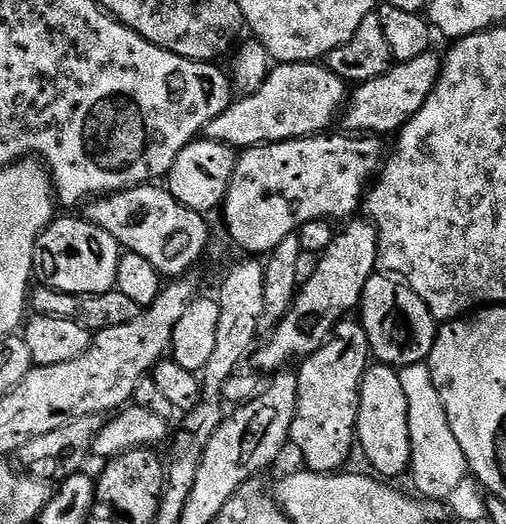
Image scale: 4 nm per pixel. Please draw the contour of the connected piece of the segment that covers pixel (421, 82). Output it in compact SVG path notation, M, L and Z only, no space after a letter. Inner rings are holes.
M430 51L419 55L419 59L402 61L394 64L382 77L356 86L348 94L347 104L343 110L343 121L353 135L390 135L396 134L427 103L427 95L435 87L441 74L442 58ZM354 92L354 93L353 93Z

